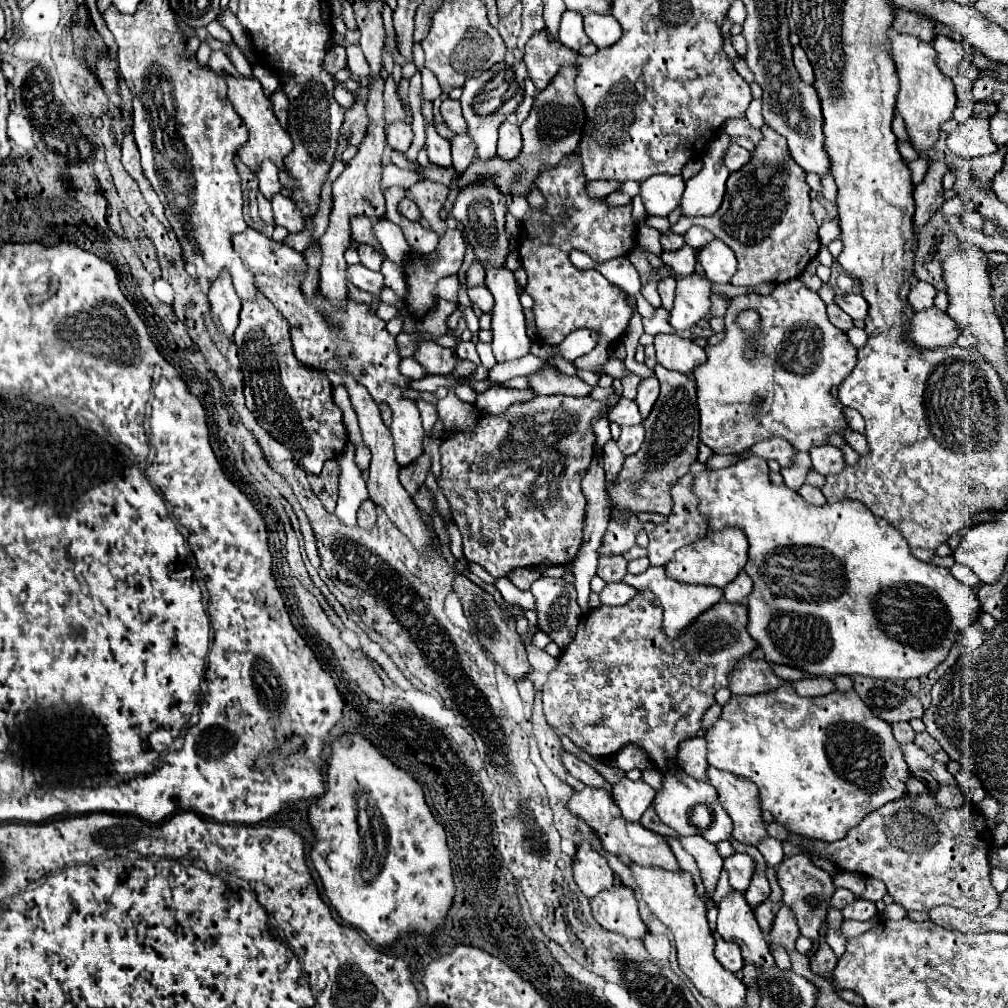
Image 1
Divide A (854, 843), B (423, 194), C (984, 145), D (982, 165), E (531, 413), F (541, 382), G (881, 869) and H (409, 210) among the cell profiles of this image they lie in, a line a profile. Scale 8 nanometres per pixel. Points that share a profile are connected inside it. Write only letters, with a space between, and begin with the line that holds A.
A G
B
C
D
E
F
H

